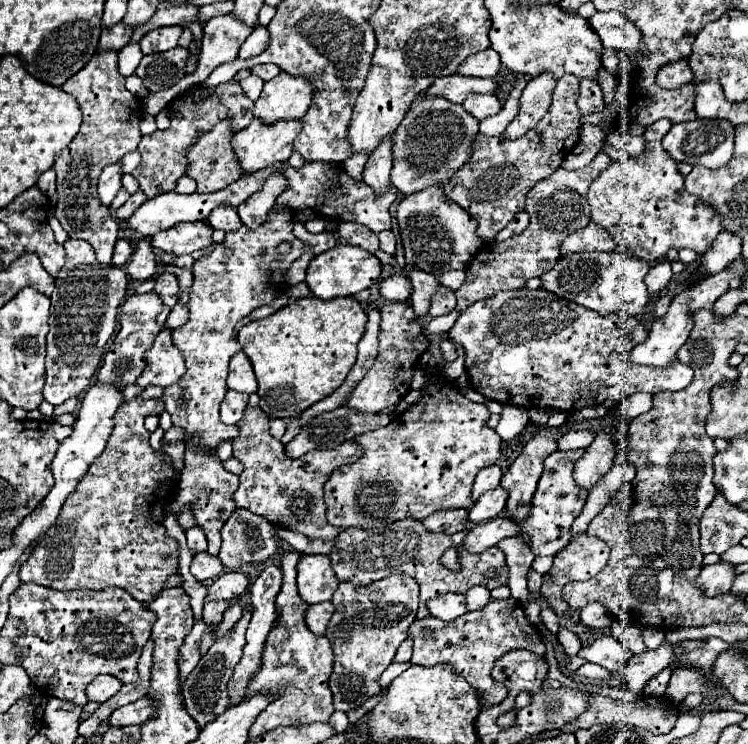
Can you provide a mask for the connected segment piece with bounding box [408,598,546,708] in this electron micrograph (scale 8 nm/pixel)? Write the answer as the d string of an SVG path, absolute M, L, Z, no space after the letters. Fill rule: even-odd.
M490 598L490 602L484 608L466 612L452 622L444 622L430 615L416 619L410 625L408 635L414 640L412 660L410 660L412 664L420 664L420 666L450 664L454 674L462 676L468 684L472 684L478 690L478 698L484 708L500 704L508 696L504 684L492 678L492 664L498 656L502 656L512 648L526 648L536 656L546 654L546 646L542 642L538 628L526 618L522 604L514 598L506 598L506 600ZM428 628L434 630L431 637L424 634L423 630Z

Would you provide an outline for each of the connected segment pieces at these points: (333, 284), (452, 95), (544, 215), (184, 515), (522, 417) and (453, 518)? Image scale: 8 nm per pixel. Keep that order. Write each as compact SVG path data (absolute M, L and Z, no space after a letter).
M336 244L334 248L314 256L306 270L306 284L320 300L332 300L338 296L354 296L360 290L370 288L382 274L380 260L354 244Z
M452 74L436 80L426 94L432 96L444 96L456 104L462 104L470 94L494 94L498 90L496 78L476 78L476 76L462 76L462 74Z
M598 152L594 162L586 168L580 170L558 168L552 176L540 180L528 192L528 200L526 200L530 226L522 234L512 236L504 242L490 242L482 246L482 250L474 256L474 260L466 268L464 284L456 290L456 298L458 298L456 308L462 312L476 300L490 298L500 290L518 290L524 286L528 278L536 278L548 272L548 268L552 268L552 264L556 264L556 260L560 258L562 240L568 234L588 226L590 222L590 206L586 198L588 188L600 176L600 172L606 170L610 164L612 158L606 152Z
M184 506L184 508L178 512L178 524L182 526L182 530L188 530L188 528L192 528L192 526L196 524L190 506Z
M504 406L502 414L500 414L500 422L496 426L496 434L502 440L512 440L520 432L524 432L526 426L528 426L528 416L526 416L526 410L524 408Z
M460 508L460 510L438 510L432 516L428 516L426 520L422 520L422 524L430 532L454 534L454 532L460 532L460 530L466 528L468 512L464 508Z

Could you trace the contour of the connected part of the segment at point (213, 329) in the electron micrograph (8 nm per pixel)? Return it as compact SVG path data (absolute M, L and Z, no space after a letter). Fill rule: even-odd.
M274 208L270 210L268 220L262 226L258 226L256 230L242 226L236 232L228 232L224 242L220 242L210 254L194 262L194 284L188 302L190 318L184 326L172 330L174 346L180 348L186 360L186 374L182 376L180 384L164 390L164 406L172 416L172 424L184 428L188 436L198 434L200 444L204 444L206 448L216 450L222 440L232 440L238 436L236 426L228 426L220 420L220 404L224 400L224 394L228 392L228 360L242 350L238 340L234 338L234 326L254 308L272 304L278 296L274 288L268 286L268 282L260 278L248 280L248 268L290 268L290 264L302 252L302 242L294 236L292 226L290 208ZM284 240L288 240L292 248L288 254L278 254L276 246Z

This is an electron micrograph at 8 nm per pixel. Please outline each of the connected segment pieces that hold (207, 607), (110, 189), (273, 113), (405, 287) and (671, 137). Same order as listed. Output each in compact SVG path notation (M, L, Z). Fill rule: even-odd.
M210 600L204 604L204 618L210 624L214 624L214 628L216 628L216 624L222 620L222 614L226 612L228 606L230 606L230 600L228 602L226 600Z
M112 164L112 166L106 166L98 178L98 198L104 206L110 206L110 202L114 200L116 192L122 188L122 182L120 182L122 174L120 174L120 164Z
M280 72L264 84L260 98L254 104L254 116L264 122L302 118L312 102L314 86L306 76L292 76Z
M388 276L380 284L380 294L386 302L408 302L412 294L412 284L406 276Z
M696 118L692 122L680 122L670 128L670 132L664 136L662 146L664 150L676 160L686 164L702 164L706 168L720 168L724 166L732 156L732 124L726 120L702 120Z

